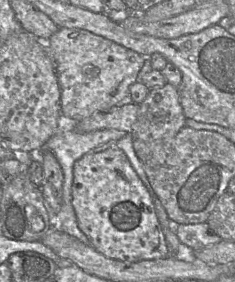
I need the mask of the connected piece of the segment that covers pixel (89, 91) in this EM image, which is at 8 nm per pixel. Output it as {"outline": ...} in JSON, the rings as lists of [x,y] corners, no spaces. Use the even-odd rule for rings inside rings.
{"outline":[[[59,28],[46,42],[46,48],[56,66],[65,126],[127,101],[130,86],[138,81],[146,59],[135,51],[79,28]]]}

